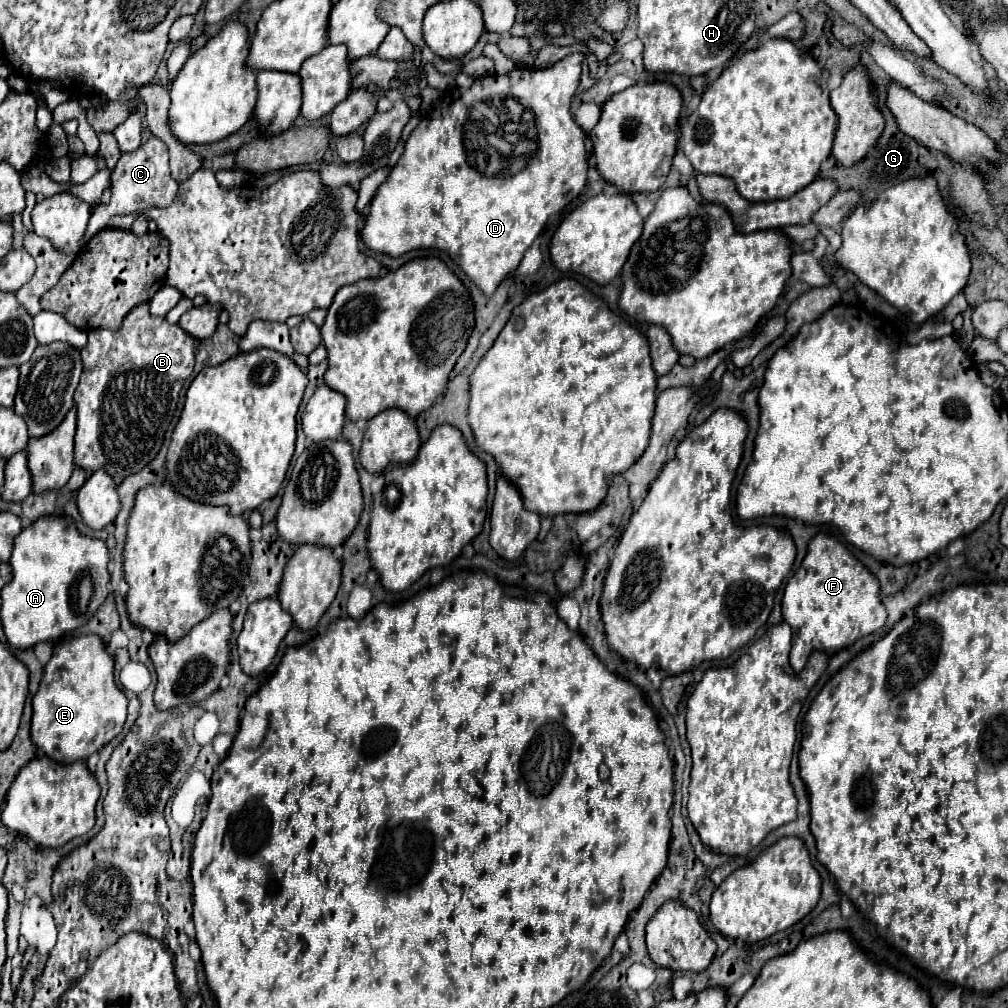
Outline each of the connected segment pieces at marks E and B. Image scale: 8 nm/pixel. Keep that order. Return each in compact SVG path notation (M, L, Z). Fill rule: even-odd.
M76 636L54 646L50 662L44 666L44 676L38 694L32 700L32 730L30 736L38 748L42 748L50 758L60 764L72 764L76 760L86 760L90 754L98 752L104 744L122 732L126 722L128 700L114 682L114 658L106 652L100 636Z
M144 302L128 312L128 316L122 322L122 328L114 332L106 328L90 330L88 344L80 350L80 354L84 370L74 394L74 402L78 408L74 462L80 468L88 468L92 472L104 468L116 480L116 484L120 484L126 476L140 472L160 452L164 434L170 428L170 422L178 406L180 390L194 368L194 338L186 334L180 326L168 324L166 318L152 316L148 302Z

